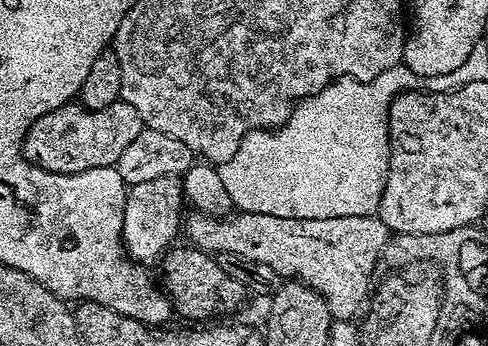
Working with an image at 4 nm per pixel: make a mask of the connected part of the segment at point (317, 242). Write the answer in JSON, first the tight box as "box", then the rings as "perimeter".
{"box":[185,211,389,321],"perimeter":[[[248,211],[230,217],[188,214],[185,235],[200,251],[237,253],[277,269],[284,280],[309,285],[325,297],[332,316],[339,321],[354,320],[364,310],[373,287],[375,263],[389,238],[386,225],[375,215],[298,219]]]}

